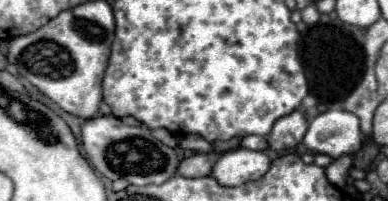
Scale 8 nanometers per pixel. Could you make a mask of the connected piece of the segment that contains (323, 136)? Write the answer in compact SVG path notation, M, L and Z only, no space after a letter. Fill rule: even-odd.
M327 110L309 122L303 144L333 158L355 154L361 148L359 118L347 110Z

